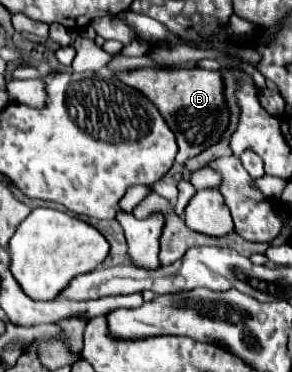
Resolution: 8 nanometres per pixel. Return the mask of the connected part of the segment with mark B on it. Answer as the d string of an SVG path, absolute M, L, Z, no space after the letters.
M137 69L129 73L117 73L117 79L125 81L129 87L147 95L157 109L161 111L163 119L169 123L171 131L177 137L179 153L177 163L185 165L187 159L197 157L211 145L219 143L221 135L229 127L229 107L225 101L225 83L221 71L205 71L205 69Z

